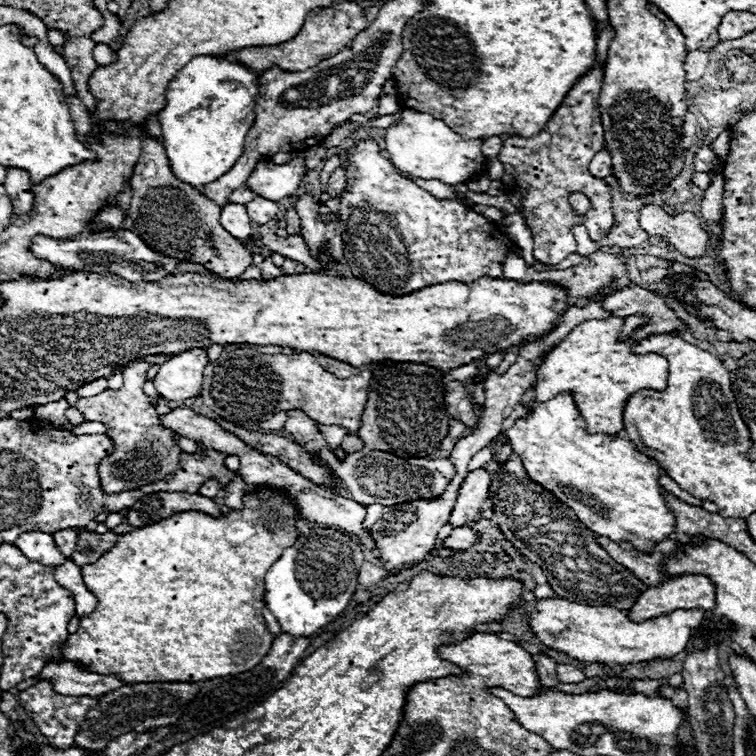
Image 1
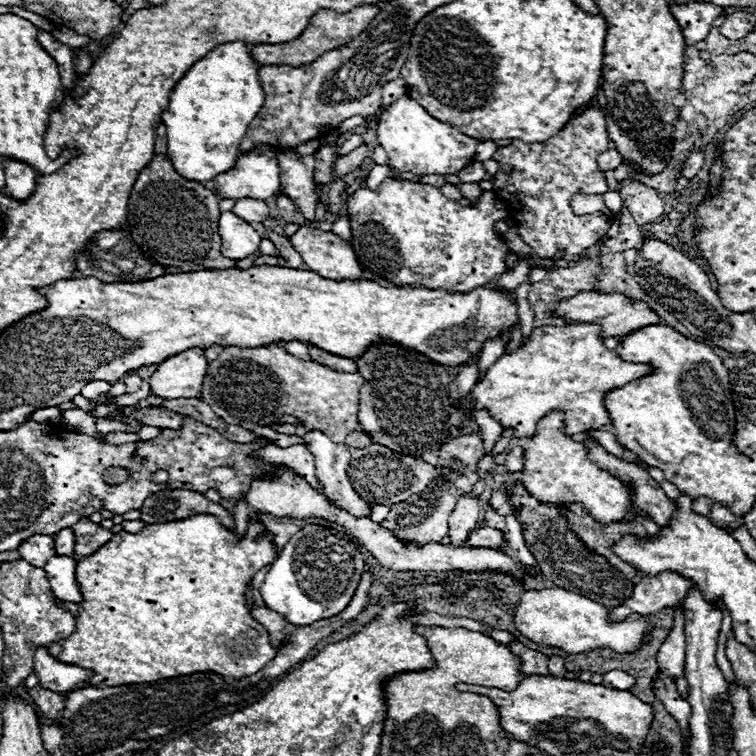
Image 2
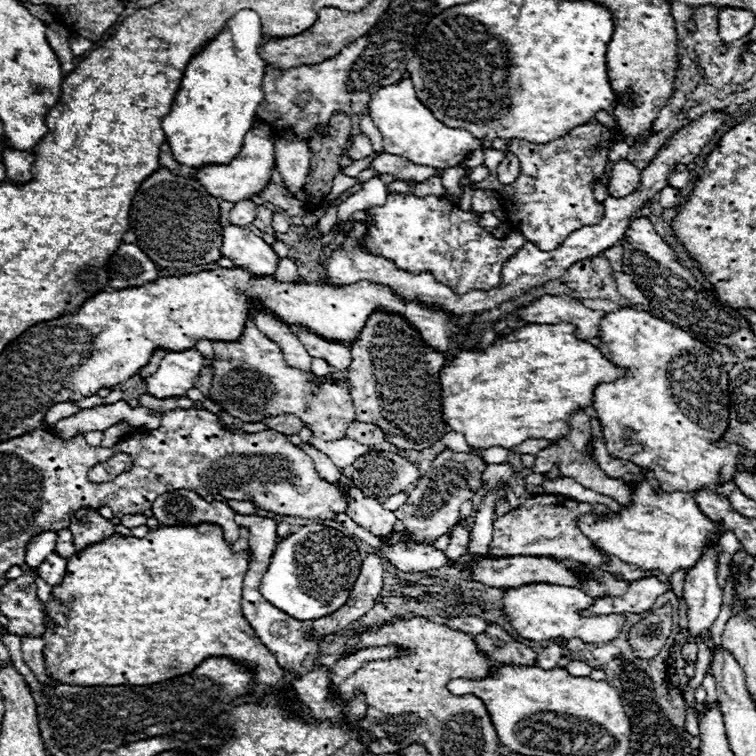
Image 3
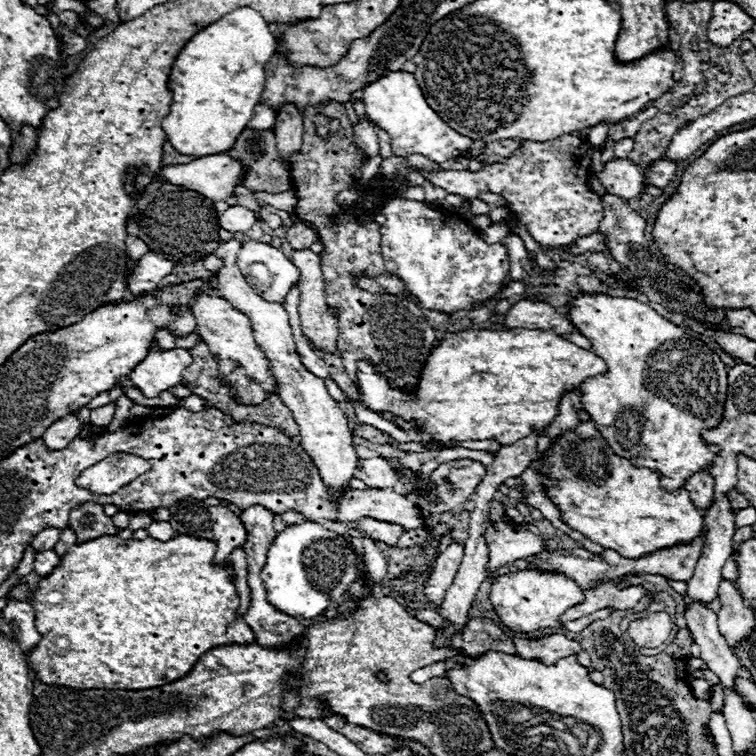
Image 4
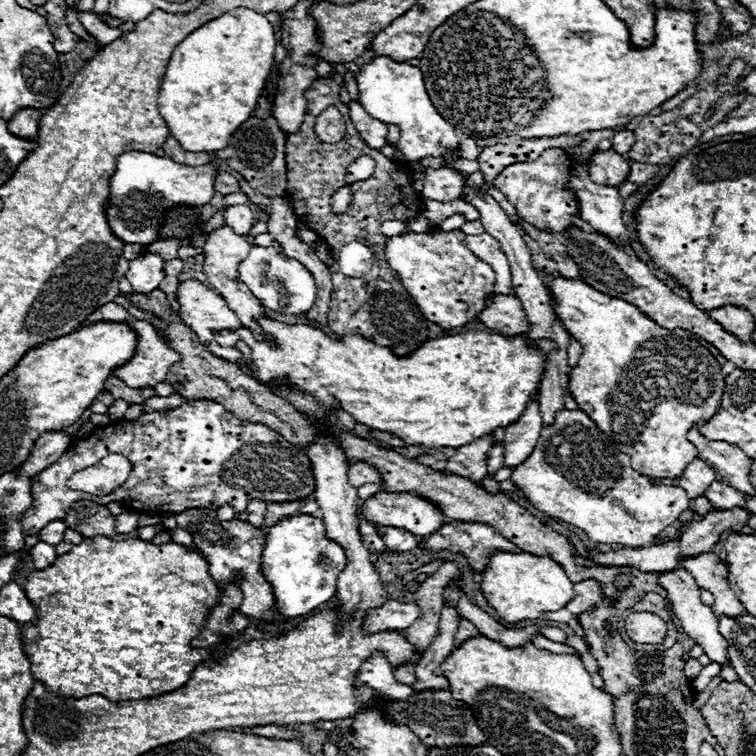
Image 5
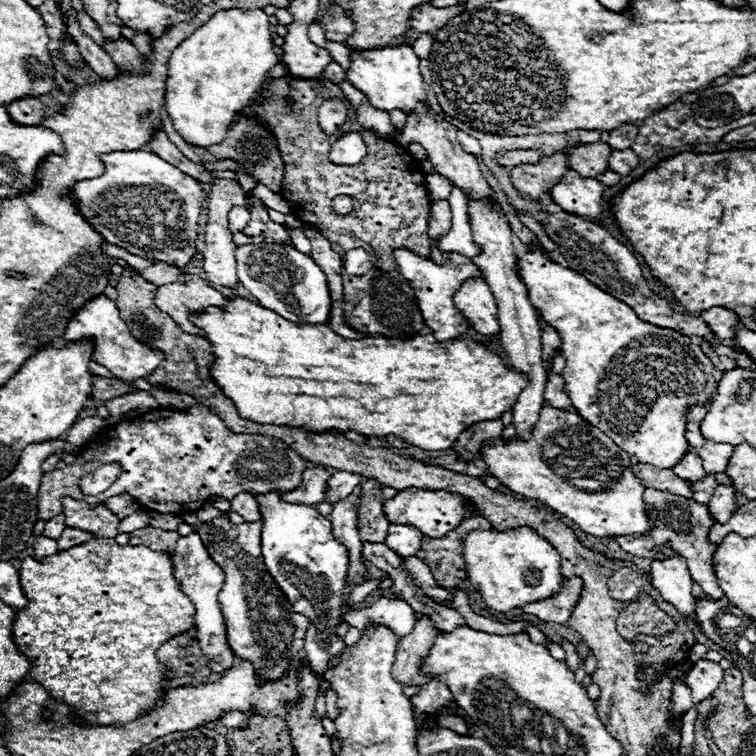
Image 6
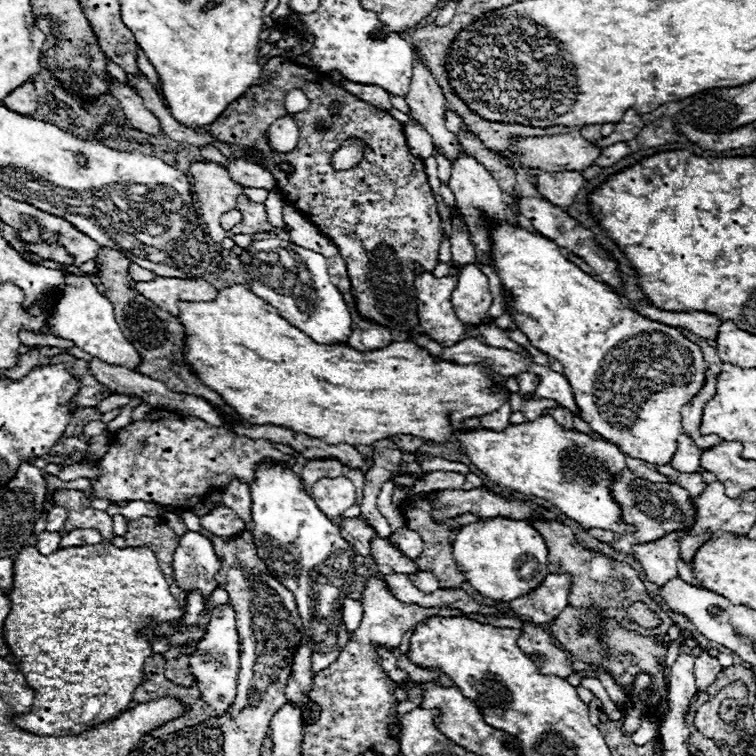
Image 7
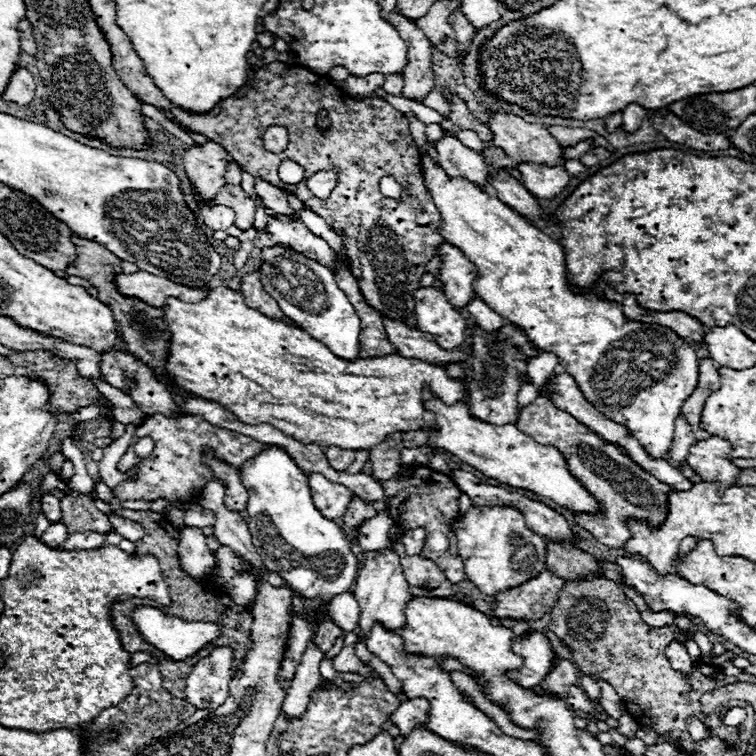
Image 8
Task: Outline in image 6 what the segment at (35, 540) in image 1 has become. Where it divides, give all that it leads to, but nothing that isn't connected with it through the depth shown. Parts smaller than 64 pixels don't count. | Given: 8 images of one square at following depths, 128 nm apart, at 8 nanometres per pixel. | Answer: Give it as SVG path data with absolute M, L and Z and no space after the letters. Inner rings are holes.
M58 514L58 516L54 516L54 518L50 518L48 522L46 522L46 528L44 528L44 536L52 536L52 538L58 538L60 536L60 532L64 532L64 516L62 514Z

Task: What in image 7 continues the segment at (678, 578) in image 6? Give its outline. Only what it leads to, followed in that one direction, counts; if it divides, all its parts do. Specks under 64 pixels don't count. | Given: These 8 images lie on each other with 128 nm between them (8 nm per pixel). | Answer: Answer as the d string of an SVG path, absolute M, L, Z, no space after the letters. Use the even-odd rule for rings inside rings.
M670 532L662 536L662 540L634 546L634 558L642 564L646 578L658 586L678 576L678 556L678 532Z

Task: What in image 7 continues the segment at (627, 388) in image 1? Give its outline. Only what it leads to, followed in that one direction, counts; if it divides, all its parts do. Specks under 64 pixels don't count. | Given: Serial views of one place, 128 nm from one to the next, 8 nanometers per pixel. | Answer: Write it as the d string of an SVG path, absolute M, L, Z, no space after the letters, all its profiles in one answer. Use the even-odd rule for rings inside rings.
M234 284L234 286L228 286L224 290L218 290L218 296L216 300L212 302L180 302L178 304L180 308L180 324L184 324L184 334L186 334L186 346L184 346L184 362L192 368L192 372L196 374L196 378L212 388L216 394L222 396L222 400L232 406L246 422L250 424L272 424L272 426L284 426L288 430L294 430L294 432L304 432L308 436L314 436L314 438L320 438L328 444L364 444L364 446L370 446L372 442L376 440L382 440L382 438L390 438L390 436L396 436L396 434L412 434L412 436L418 436L418 438L424 438L424 440L432 440L432 442L448 442L454 434L454 430L460 426L460 422L464 418L472 418L472 416L484 416L488 412L494 412L496 408L500 408L500 404L506 402L508 396L504 394L492 394L490 392L490 386L494 384L494 380L490 380L486 374L484 374L484 368L478 366L478 364L468 364L468 366L462 366L462 364L454 364L454 362L446 362L446 360L440 360L440 362L434 362L430 358L430 354L422 348L418 348L416 344L412 344L410 340L402 340L402 342L392 342L390 346L386 348L380 348L380 350L372 350L372 352L358 352L350 346L334 346L334 344L316 344L308 334L300 332L296 326L288 324L282 316L278 316L276 308L272 308L270 304L266 304L264 300L260 300L258 296L254 296L248 288L244 288L242 284Z

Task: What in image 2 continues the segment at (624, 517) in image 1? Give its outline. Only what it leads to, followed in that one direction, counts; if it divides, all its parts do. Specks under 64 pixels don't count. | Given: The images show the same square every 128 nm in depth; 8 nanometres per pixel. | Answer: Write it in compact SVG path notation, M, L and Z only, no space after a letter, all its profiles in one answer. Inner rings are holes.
M550 412L538 422L538 432L536 436L528 438L524 452L526 460L524 460L522 484L534 498L556 504L582 502L584 508L590 510L590 514L602 524L620 522L626 512L636 514L628 488L622 486L616 478L612 478L608 472L602 472L592 462L588 462L586 448L580 442L572 442L562 432L560 412Z

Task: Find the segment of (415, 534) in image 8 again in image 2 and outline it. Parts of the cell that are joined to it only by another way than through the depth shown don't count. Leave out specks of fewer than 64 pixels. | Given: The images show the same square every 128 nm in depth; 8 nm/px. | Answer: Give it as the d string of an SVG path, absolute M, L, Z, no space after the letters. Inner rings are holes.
M306 432L304 442L308 450L314 454L316 462L316 476L320 484L324 486L324 494L342 510L348 510L348 514L356 518L366 518L372 512L372 506L364 502L356 490L350 484L350 478L346 474L350 452L344 444L332 442L322 432Z

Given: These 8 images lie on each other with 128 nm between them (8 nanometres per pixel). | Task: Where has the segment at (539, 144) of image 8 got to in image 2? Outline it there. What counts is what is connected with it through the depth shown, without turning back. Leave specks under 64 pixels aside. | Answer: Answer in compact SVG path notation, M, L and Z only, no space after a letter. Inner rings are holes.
M628 176L622 182L618 194L638 226L646 222L654 222L664 212L664 202L658 196L658 192L642 182L636 182L632 176Z

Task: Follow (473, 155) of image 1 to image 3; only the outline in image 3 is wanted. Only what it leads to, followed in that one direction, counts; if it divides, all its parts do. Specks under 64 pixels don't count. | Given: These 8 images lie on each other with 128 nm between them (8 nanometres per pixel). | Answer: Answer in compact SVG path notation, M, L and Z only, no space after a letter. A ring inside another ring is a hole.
M402 78L396 84L390 84L380 88L378 92L372 92L368 114L372 116L374 124L378 126L384 138L384 152L404 156L422 166L446 170L464 162L468 158L468 152L474 152L476 148L482 146L482 142L474 138L470 132L454 130L440 124L440 120L436 120L434 114L418 100L410 78ZM372 178L364 182L364 188L346 198L346 202L338 204L338 222L348 222L350 216L358 210L368 210L374 206L382 206L387 197L386 184L380 178Z

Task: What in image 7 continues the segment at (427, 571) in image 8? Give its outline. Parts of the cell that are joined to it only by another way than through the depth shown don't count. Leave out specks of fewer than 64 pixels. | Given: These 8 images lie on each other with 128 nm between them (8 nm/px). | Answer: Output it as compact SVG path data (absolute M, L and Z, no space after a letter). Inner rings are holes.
M388 480L388 482L382 486L380 494L378 494L378 498L380 498L380 500L378 500L378 510L380 510L380 514L388 520L392 532L396 532L398 528L404 526L404 520L402 520L398 508L396 508L396 504L392 502L392 492L394 492L394 488L396 488L396 484L394 484L392 480ZM420 570L420 572L416 572L416 574L408 574L408 578L410 578L420 590L424 590L424 592L434 592L434 590L438 590L438 580L434 578L432 572Z

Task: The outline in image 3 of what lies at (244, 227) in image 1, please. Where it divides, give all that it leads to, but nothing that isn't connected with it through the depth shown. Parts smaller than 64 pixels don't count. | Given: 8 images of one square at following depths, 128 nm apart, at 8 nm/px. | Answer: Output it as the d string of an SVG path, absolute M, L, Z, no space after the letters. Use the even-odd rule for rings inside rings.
M224 226L222 256L230 258L236 268L248 270L252 276L276 276L280 256L262 238L250 230Z

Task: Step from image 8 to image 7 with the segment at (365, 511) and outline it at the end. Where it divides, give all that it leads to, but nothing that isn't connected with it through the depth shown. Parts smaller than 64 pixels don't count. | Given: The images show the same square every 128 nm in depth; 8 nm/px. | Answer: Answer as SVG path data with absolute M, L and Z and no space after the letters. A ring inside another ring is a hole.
M342 518L338 526L346 532L346 538L352 544L354 552L360 556L368 556L372 528L366 524L366 520L364 518Z

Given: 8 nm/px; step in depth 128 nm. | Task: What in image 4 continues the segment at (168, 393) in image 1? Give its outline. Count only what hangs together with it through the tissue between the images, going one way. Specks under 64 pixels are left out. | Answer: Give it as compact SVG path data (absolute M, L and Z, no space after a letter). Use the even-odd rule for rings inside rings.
M156 342L150 344L148 356L126 376L144 396L154 398L170 386L180 384L182 370L192 364L192 356L184 348L160 350Z

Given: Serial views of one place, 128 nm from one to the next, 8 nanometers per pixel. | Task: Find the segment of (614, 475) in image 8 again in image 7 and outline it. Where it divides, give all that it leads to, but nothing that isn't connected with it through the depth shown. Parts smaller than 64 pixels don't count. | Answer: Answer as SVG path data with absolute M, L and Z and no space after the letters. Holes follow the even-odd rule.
M548 408L542 414L550 414L562 428L568 428L568 430L574 428L574 414L568 412L566 408ZM622 470L610 484L610 492L612 498L618 502L620 510L622 510L622 520L628 526L634 526L634 532L628 534L616 534L616 532L608 532L608 530L596 530L590 528L588 534L600 542L610 544L614 550L622 552L622 554L632 554L632 546L634 544L646 544L652 540L662 538L668 532L676 532L676 530L690 530L694 524L694 508L692 508L692 498L690 494L670 482L662 482L662 484L654 484L648 480L642 480L638 476L634 476L632 470Z

